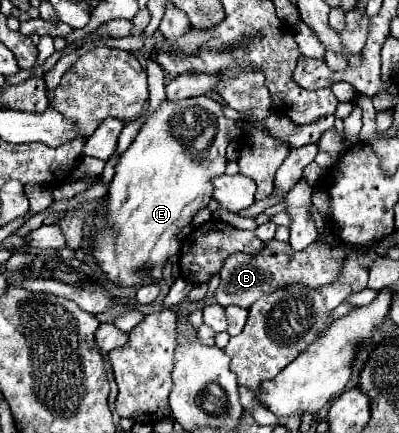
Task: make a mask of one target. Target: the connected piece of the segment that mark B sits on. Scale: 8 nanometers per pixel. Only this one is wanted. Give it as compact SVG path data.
M267 240L265 248L257 254L245 254L245 252L235 252L225 260L219 276L221 284L215 292L215 302L219 306L231 306L237 304L241 308L249 308L253 302L257 302L261 296L275 292L277 288L289 286L289 284L303 284L307 288L319 288L325 284L331 284L337 280L343 260L333 258L333 248L325 242L313 242L309 248L297 252L291 248L287 242L279 240Z

